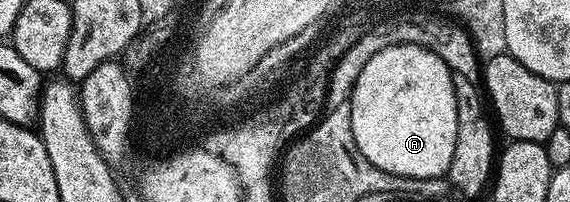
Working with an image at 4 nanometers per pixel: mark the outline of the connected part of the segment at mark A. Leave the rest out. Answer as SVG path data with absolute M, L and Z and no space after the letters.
M402 42L399 46L387 44L367 60L360 72L360 76L356 80L354 91L351 92L348 103L348 124L352 128L352 136L356 140L356 148L360 148L360 152L364 154L371 164L376 168L380 168L382 173L429 180L436 180L438 177L441 179L447 173L449 164L452 162L453 149L456 148L457 142L458 105L454 95L454 75L450 73L448 64L444 64L444 60L440 60L440 56L436 51L431 50L429 45L413 46L410 42Z

